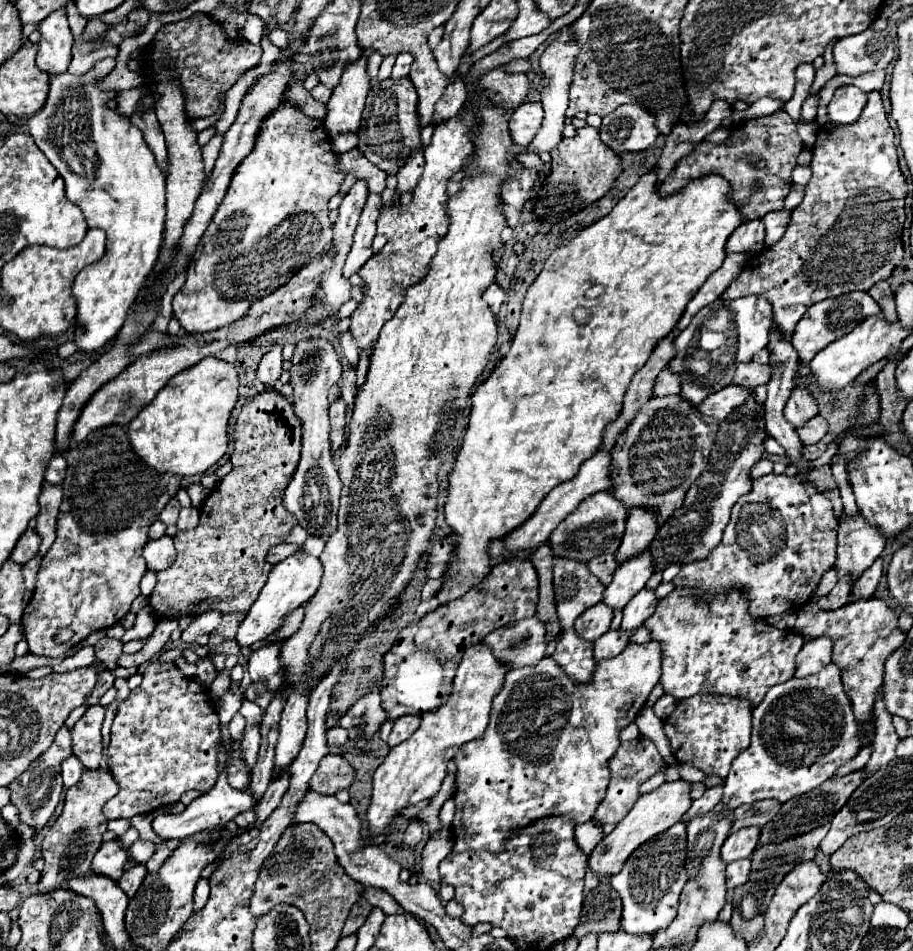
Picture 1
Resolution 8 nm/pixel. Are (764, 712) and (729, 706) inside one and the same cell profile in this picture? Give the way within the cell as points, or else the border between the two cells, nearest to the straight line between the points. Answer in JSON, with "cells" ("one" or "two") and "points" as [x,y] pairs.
{"cells":"two","points":[[724,780],[727,778],[727,775],[729,774],[732,762],[751,744],[752,710],[754,709],[754,706]]}

